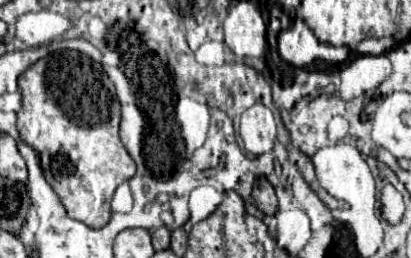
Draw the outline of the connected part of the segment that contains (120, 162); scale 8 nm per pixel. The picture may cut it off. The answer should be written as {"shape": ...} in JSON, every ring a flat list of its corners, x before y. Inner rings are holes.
{"shape":[[76,50,50,52,36,64,32,64,20,78,22,108,18,112,20,138,32,146,40,158,44,176,54,192,60,196,70,218,80,220,92,228,102,228,110,220,110,202,118,184,130,180,136,174,136,164,126,152,120,136,120,100,116,98,114,84,104,74,102,66]]}

